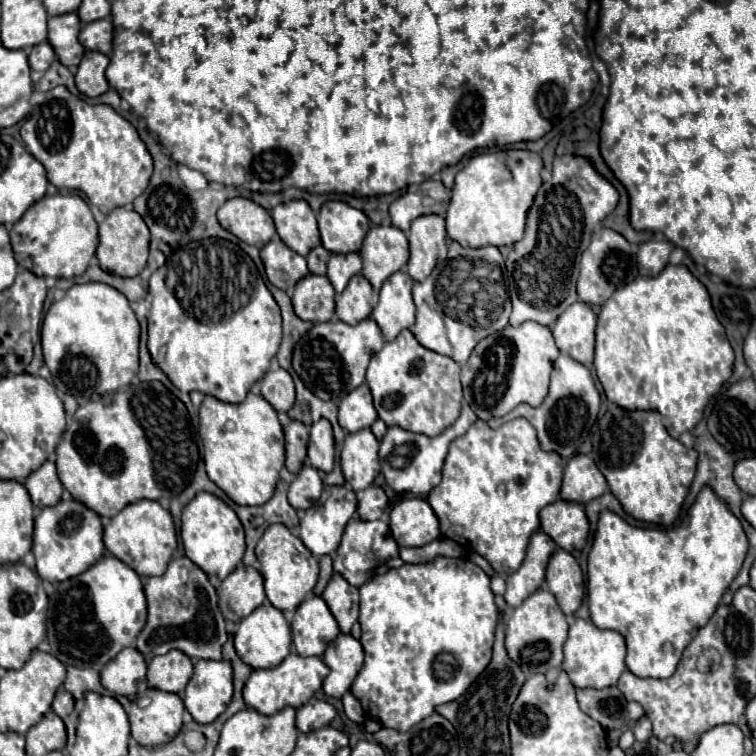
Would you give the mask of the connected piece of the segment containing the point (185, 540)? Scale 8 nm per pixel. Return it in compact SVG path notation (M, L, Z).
M198 492L194 500L190 500L182 512L182 526L180 526L180 538L186 550L186 556L198 564L206 574L214 574L224 580L228 572L232 572L246 552L244 542L244 528L236 512L216 498L210 492Z

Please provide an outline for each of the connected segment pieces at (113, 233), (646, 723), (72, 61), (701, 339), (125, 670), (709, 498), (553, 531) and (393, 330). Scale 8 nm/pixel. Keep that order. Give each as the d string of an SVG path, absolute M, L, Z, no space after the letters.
M116 208L100 224L100 244L96 250L100 268L104 268L106 272L112 272L116 276L138 276L146 266L148 244L150 244L150 230L144 224L142 216L134 210Z
M642 716L636 724L634 724L634 736L638 742L648 742L648 738L652 736L652 724L646 716Z
M76 12L48 20L48 42L54 46L58 60L68 68L76 68L84 56L84 46L78 42L80 26Z
M666 264L658 276L636 278L624 288L618 288L598 314L594 368L606 398L626 410L658 410L672 438L678 438L684 430L692 430L702 420L704 406L732 376L732 366L734 350L724 326L716 318L710 294L682 264Z
M124 648L114 660L110 660L100 672L102 684L114 696L134 696L142 682L146 682L146 658L136 648Z
M704 486L698 494L698 498L694 500L692 508L690 508L690 514L686 520L682 520L680 524L672 526L670 530L654 530L654 528L638 528L638 526L630 526L626 520L622 520L618 514L610 512L610 510L604 510L600 514L600 520L598 520L598 528L596 528L596 534L594 534L594 542L592 542L592 548L590 548L590 554L588 554L588 604L590 604L590 618L592 622L598 626L598 628L606 628L606 630L616 630L620 632L624 638L626 638L626 646L628 646L628 656L626 656L626 664L628 664L628 670L634 672L636 676L642 676L642 678L670 678L682 658L682 652L684 648L690 644L690 640L694 638L696 630L702 628L710 616L714 614L718 602L720 602L720 596L728 590L730 582L736 578L736 574L740 572L742 568L742 562L746 558L746 552L748 552L748 538L742 530L742 524L740 520L728 510L728 506L712 492L712 488Z
M556 500L542 508L540 524L542 530L566 552L582 550L590 530L584 506L566 500Z
M394 272L380 290L380 300L372 310L386 340L394 340L404 328L410 328L416 318L412 300L412 278L406 272Z

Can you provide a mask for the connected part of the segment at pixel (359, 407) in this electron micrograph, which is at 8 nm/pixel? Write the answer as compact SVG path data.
M368 384L358 386L350 394L346 394L338 406L338 422L346 432L358 432L360 428L370 428L378 418L372 406L372 394Z

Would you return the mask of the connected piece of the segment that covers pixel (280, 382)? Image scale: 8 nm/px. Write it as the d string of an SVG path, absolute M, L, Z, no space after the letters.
M278 368L278 370L268 370L266 376L262 378L260 382L260 390L262 390L262 396L278 410L278 412L288 412L296 400L296 394L294 394L294 380L292 376L284 370L284 368Z

